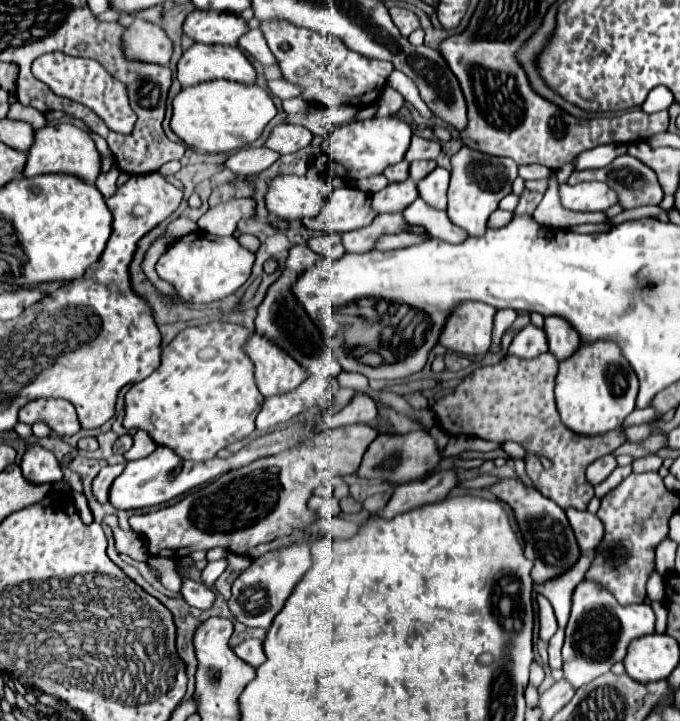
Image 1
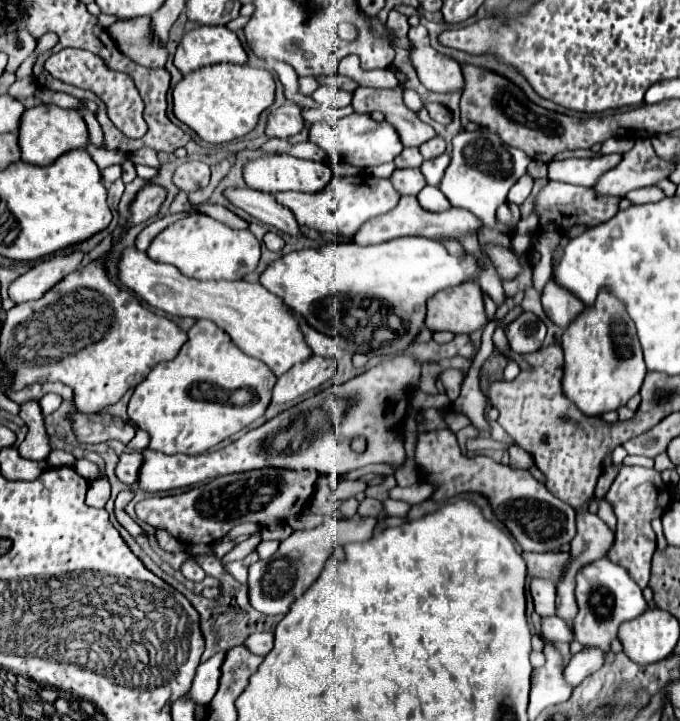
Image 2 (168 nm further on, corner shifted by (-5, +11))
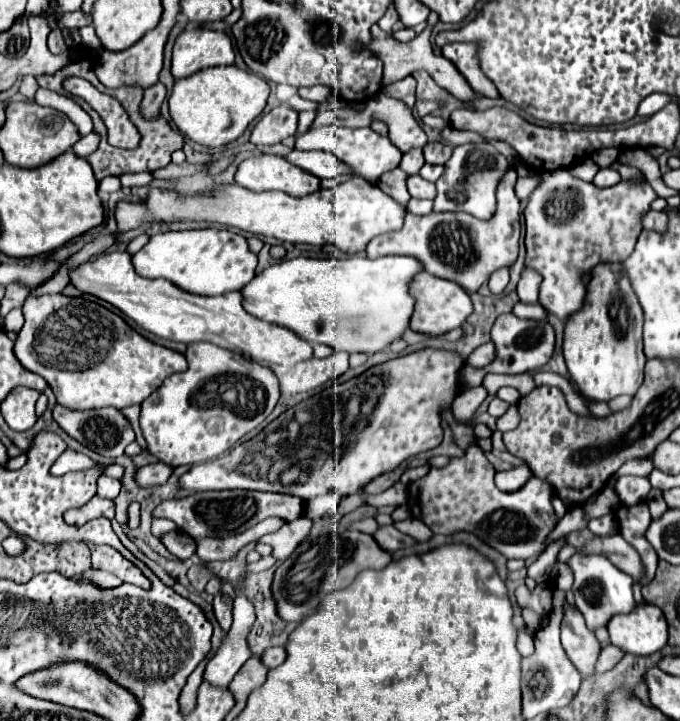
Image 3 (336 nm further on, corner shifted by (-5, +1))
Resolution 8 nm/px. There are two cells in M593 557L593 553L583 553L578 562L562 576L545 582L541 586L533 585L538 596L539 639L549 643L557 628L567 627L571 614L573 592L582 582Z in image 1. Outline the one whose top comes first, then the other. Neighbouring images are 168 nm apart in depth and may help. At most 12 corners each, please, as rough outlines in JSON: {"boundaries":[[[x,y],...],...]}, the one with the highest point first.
{"boundaries":[[[583,553],[562,576],[533,585],[550,601],[557,626],[565,629],[573,592],[593,557]],[[537,599],[539,639],[549,643],[559,626],[550,601]]]}

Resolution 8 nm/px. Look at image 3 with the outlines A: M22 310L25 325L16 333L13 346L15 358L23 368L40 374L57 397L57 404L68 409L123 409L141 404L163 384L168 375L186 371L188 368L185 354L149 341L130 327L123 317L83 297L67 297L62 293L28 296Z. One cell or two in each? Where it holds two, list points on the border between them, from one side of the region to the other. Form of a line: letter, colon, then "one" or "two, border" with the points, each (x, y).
A: one

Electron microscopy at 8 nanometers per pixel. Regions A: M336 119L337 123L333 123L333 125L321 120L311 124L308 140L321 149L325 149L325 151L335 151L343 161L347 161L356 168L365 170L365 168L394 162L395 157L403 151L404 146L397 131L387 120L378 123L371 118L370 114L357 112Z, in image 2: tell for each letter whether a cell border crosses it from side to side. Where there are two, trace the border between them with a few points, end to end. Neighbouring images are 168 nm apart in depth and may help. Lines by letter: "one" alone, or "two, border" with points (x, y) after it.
A: one

